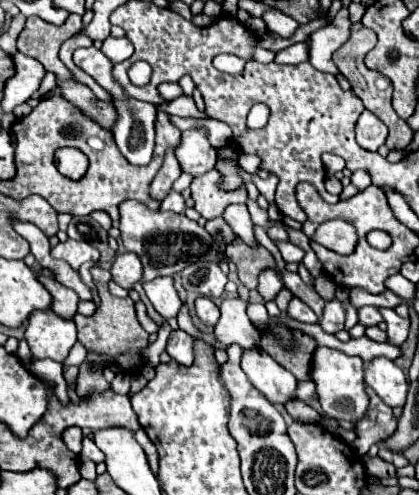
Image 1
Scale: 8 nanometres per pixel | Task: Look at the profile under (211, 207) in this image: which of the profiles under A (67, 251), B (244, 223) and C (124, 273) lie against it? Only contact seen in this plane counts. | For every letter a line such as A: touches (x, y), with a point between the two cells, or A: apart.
A: apart
B: touches (231, 204)
C: apart

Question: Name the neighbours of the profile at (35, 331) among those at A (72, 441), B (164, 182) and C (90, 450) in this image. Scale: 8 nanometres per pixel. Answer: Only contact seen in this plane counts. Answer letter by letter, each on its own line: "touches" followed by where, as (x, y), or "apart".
A: apart
B: apart
C: apart

